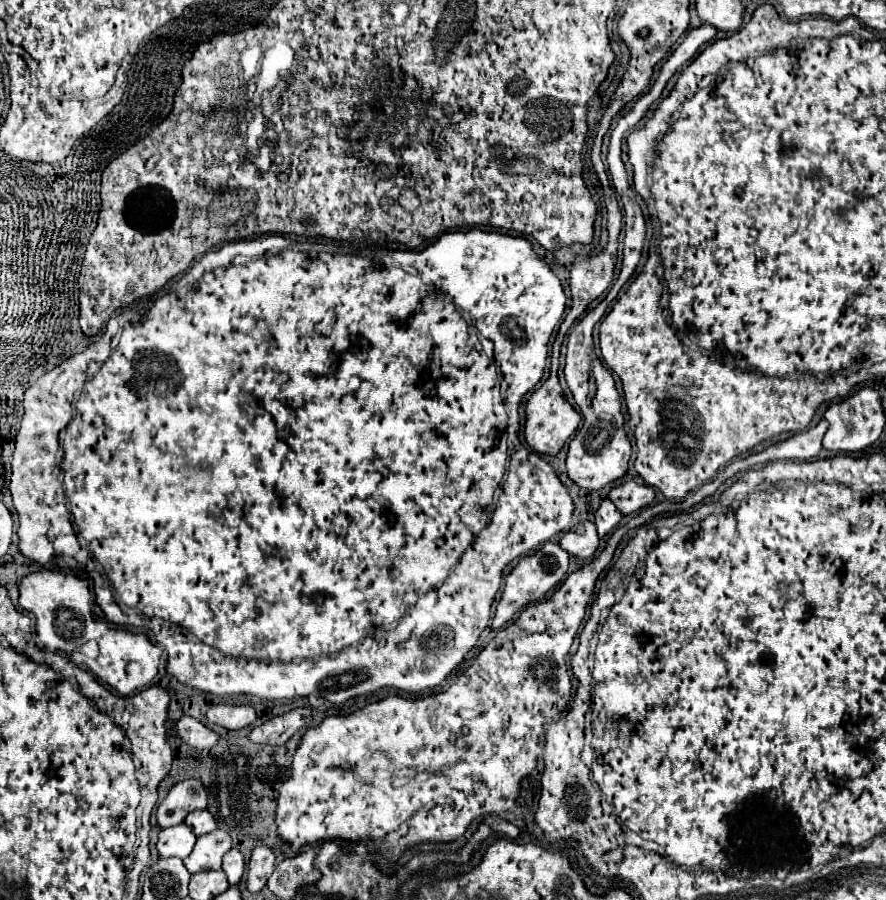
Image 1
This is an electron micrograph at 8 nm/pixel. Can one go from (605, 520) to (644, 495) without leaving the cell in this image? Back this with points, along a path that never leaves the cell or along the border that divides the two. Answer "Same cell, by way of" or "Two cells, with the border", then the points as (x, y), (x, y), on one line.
Two cells, with the border (609, 498), (610, 501), (612, 501), (612, 503), (620, 510), (620, 513), (623, 516)

